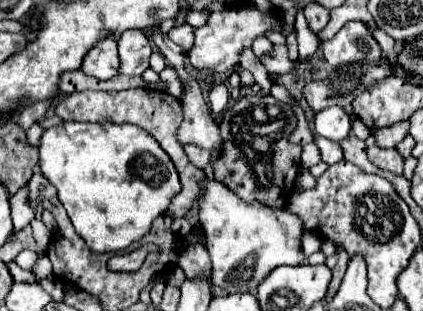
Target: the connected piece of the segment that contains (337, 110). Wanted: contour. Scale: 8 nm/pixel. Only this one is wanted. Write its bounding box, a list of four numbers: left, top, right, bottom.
[314,106,352,144]

